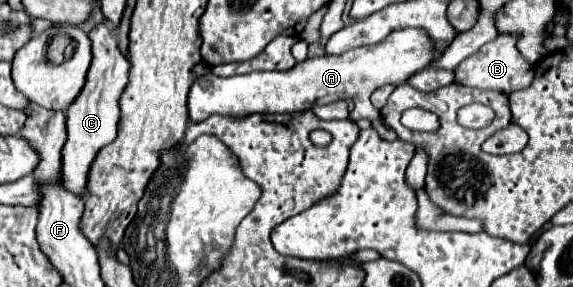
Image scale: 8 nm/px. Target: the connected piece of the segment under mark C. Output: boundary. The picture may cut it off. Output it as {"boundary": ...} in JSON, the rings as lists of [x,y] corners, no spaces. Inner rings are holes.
{"boundary":[[[106,22],[96,24],[88,38],[92,40],[92,64],[86,74],[86,84],[76,96],[76,102],[72,102],[66,110],[66,128],[68,128],[68,140],[64,144],[64,156],[62,156],[62,178],[68,190],[74,194],[86,196],[86,176],[90,170],[90,164],[98,150],[106,144],[110,144],[116,138],[116,124],[118,124],[118,98],[128,82],[128,60],[118,48],[116,38],[112,36],[112,30],[106,26]]]}

